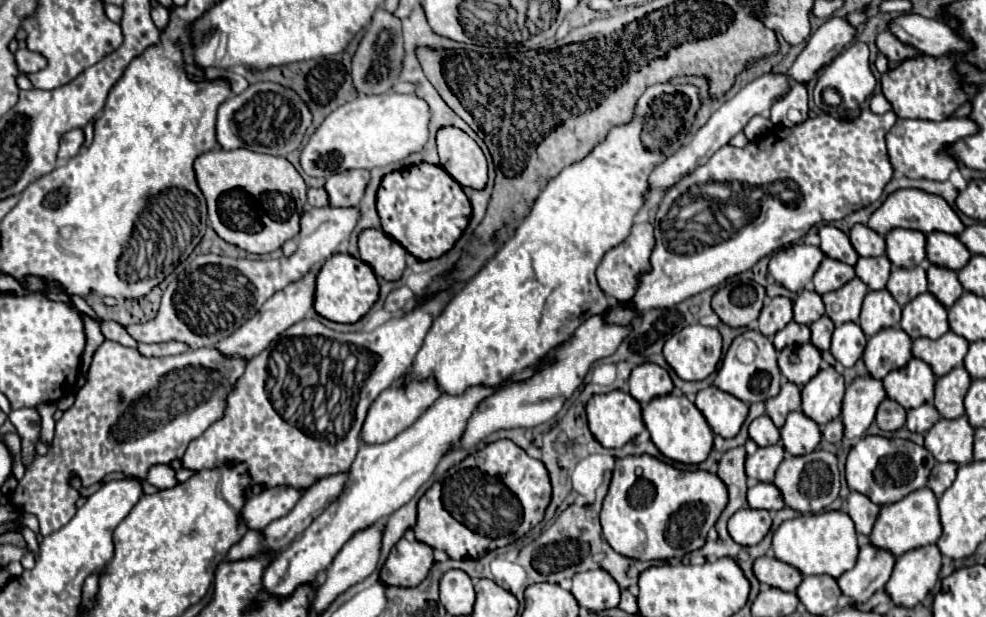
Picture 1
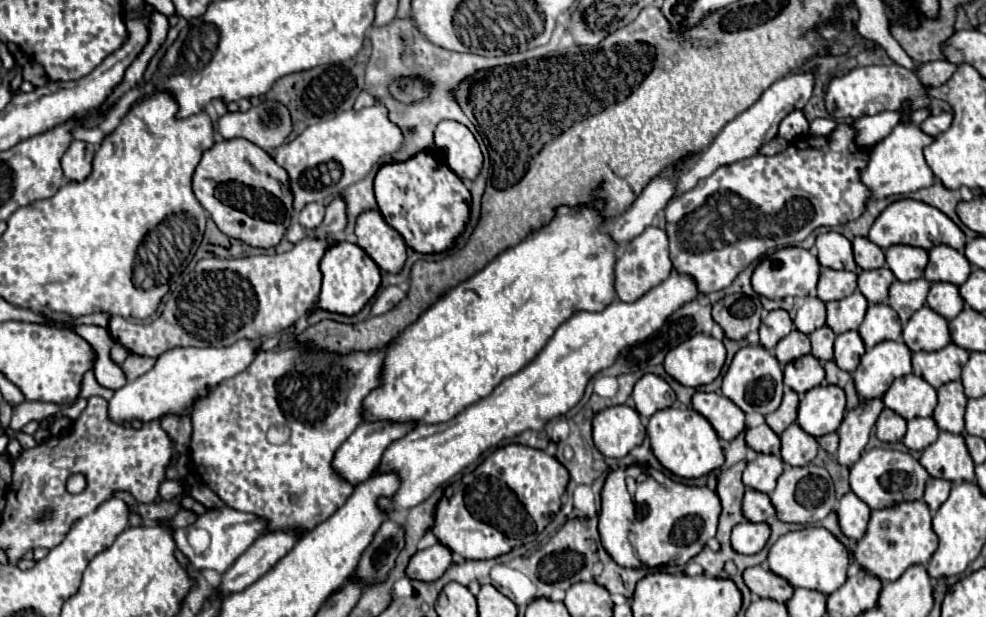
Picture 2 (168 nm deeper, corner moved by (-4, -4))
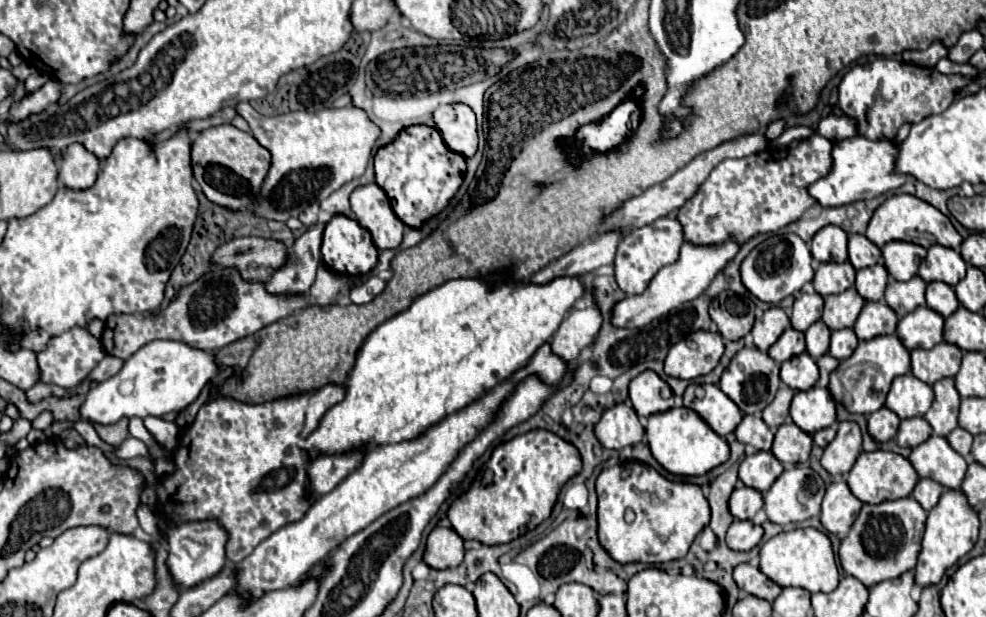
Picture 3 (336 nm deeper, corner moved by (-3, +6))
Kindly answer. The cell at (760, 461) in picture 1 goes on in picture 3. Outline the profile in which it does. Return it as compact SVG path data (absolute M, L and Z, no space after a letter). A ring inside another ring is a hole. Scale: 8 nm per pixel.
M755 452L739 465L739 480L759 492L767 492L783 470L783 464L771 452Z

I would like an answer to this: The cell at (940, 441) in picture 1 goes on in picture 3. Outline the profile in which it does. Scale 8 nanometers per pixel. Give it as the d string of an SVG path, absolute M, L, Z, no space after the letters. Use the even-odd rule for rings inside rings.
M931 436L927 442L915 446L909 462L921 478L933 478L947 488L959 488L967 470L967 460L949 446L945 436Z

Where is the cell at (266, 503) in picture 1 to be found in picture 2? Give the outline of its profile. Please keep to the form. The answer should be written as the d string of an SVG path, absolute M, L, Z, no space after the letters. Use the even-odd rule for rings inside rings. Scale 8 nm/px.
M224 506L224 508L212 508L212 510L204 512L202 516L196 518L194 526L204 528L204 530L210 532L212 542L210 542L208 550L206 550L202 556L194 556L194 552L192 552L188 540L186 540L188 528L176 528L176 530L172 532L172 538L174 538L176 546L178 546L178 550L188 558L190 566L194 566L196 570L214 570L214 572L218 572L218 574L224 574L224 572L234 564L234 560L236 560L242 552L246 552L246 548L258 538L258 528L262 528L262 520L254 520L254 516L250 516L250 514L246 514L246 512L234 512L232 508L226 508L226 506Z

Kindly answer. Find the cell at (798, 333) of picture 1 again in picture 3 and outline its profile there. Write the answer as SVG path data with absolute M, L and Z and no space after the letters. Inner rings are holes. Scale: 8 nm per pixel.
M795 328L785 330L779 336L779 340L769 348L769 356L779 364L797 356L797 354L803 354L803 352L805 352L805 334Z

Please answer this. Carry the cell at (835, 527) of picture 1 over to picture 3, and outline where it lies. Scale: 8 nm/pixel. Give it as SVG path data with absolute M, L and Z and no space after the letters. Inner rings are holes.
M797 528L781 532L761 548L759 568L779 586L801 586L809 592L831 592L839 584L839 568L829 536L817 528Z

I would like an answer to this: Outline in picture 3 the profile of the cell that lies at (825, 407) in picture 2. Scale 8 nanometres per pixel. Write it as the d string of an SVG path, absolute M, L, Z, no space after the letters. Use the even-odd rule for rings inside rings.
M813 386L809 390L799 390L791 402L791 418L801 430L809 434L833 426L837 422L837 414L829 388Z

